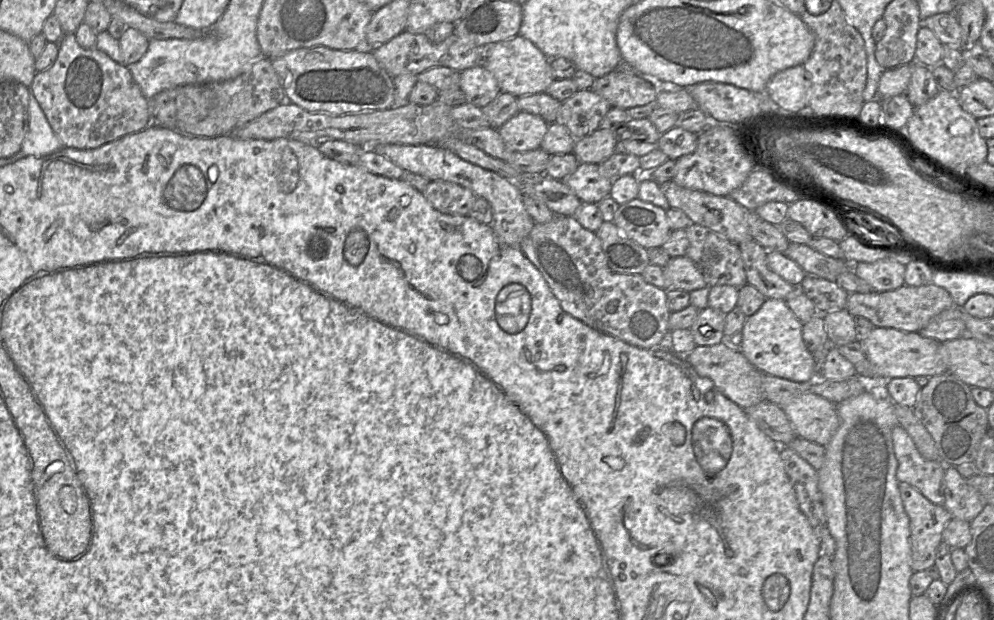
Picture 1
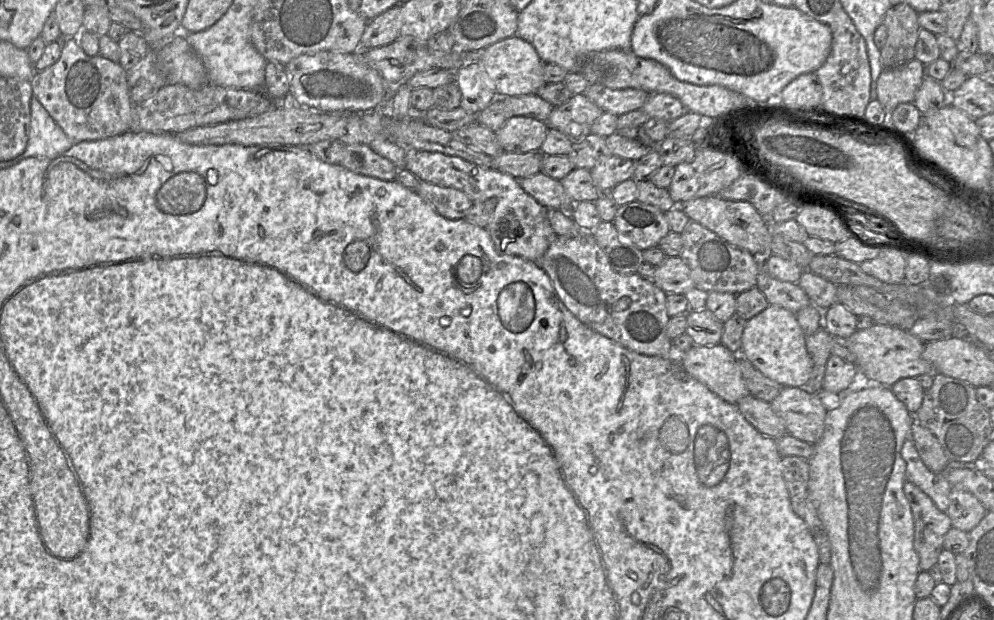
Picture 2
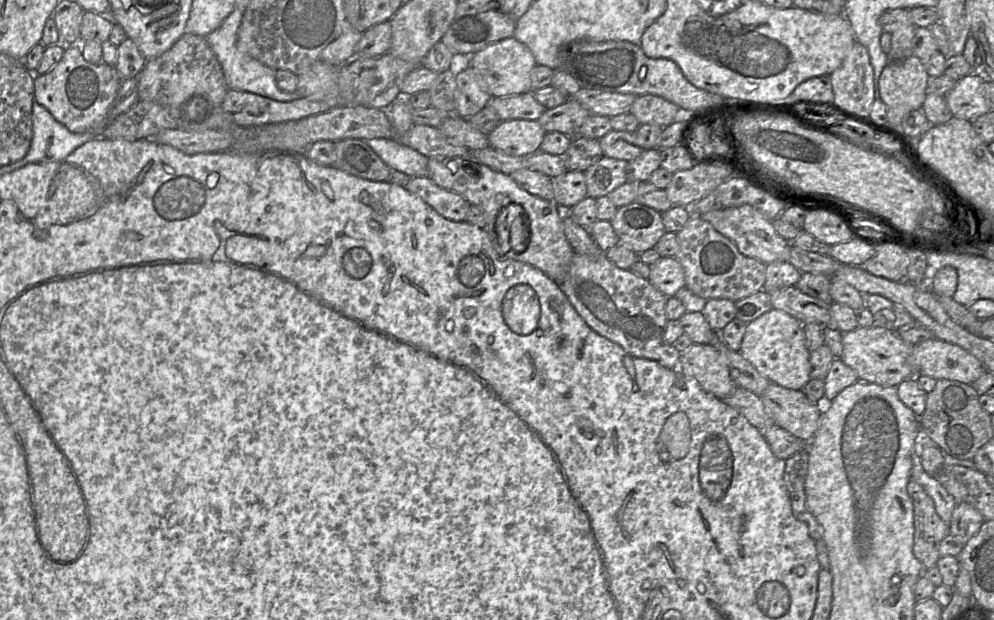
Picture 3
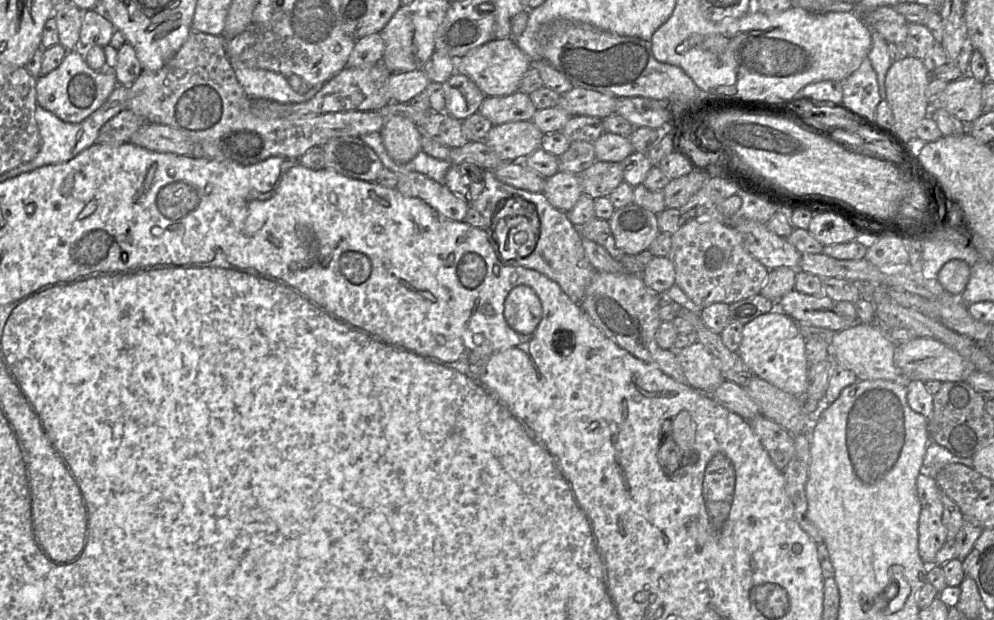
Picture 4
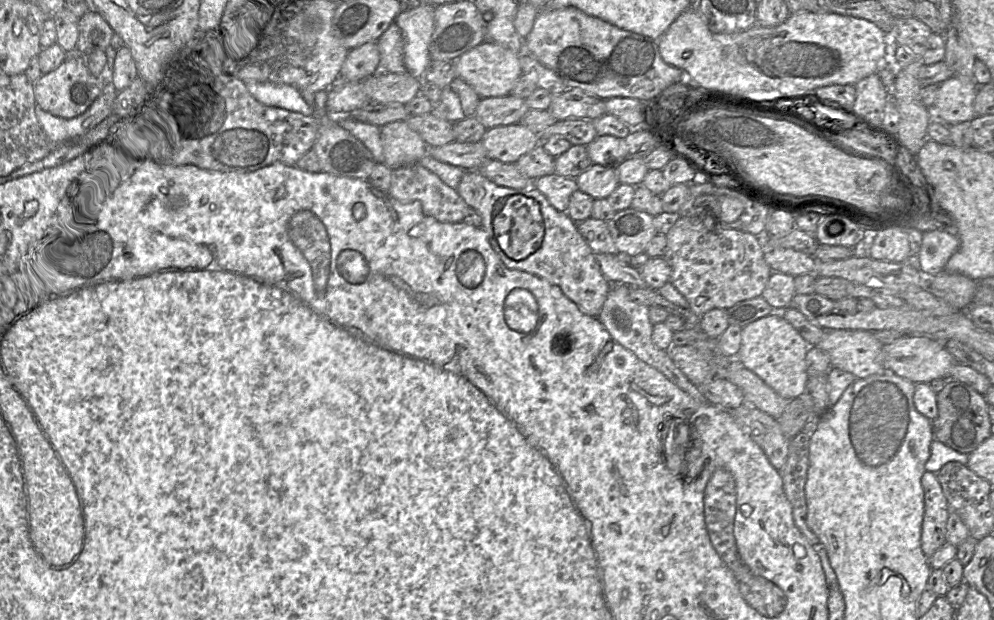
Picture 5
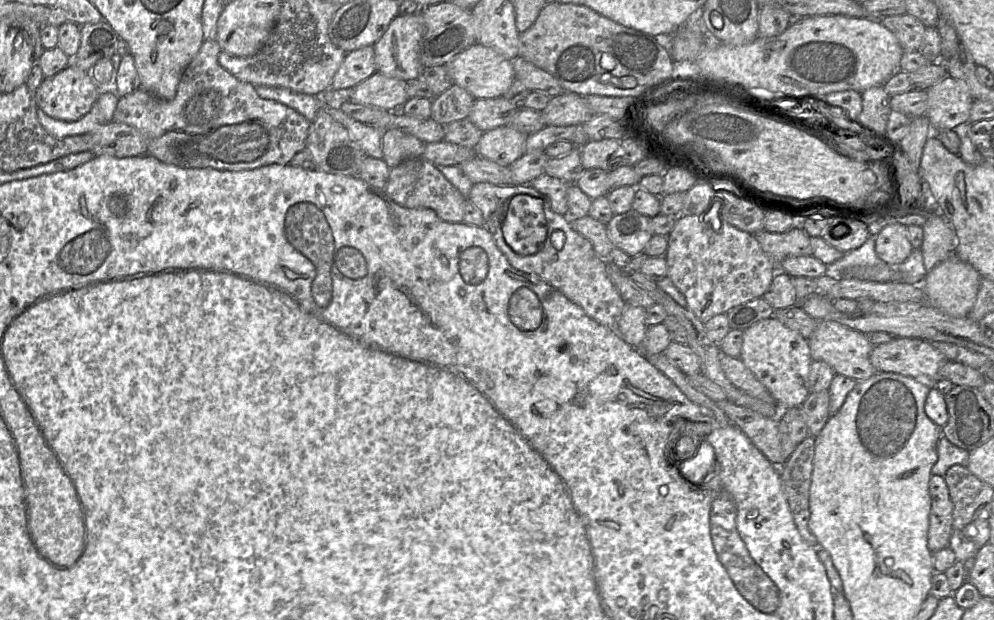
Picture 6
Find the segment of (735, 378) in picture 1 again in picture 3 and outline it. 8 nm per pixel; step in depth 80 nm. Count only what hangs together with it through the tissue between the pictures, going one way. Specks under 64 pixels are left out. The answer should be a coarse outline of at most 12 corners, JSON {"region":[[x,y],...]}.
{"region":[[692,343],[679,370],[724,399],[735,390],[726,358]]}

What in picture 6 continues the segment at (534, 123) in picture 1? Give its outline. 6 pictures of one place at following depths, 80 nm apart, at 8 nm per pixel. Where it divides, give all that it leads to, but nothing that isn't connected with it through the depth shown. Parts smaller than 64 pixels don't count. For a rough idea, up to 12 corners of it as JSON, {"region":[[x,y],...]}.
{"region":[[509,126],[483,132],[478,156],[510,166],[526,153],[528,135]]}

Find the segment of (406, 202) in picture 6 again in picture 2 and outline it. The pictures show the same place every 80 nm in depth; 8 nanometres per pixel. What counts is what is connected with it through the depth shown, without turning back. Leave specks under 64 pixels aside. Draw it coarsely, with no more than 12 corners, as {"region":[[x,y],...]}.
{"region":[[420,181],[416,192],[438,214],[465,218],[473,204],[458,189]]}

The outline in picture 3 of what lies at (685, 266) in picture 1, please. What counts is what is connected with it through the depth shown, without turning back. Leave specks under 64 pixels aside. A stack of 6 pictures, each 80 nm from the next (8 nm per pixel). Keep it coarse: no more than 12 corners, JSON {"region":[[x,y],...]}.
{"region":[[676,257],[649,266],[648,280],[667,297],[685,287]]}

